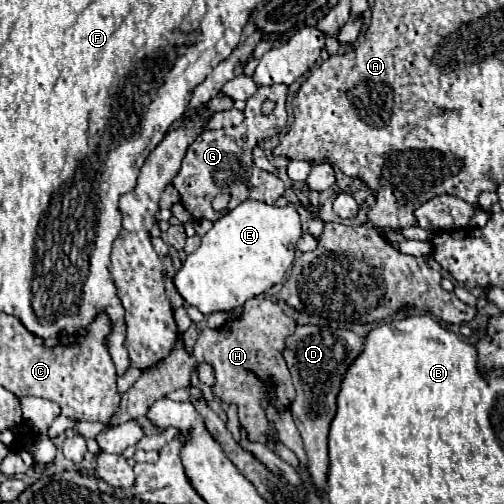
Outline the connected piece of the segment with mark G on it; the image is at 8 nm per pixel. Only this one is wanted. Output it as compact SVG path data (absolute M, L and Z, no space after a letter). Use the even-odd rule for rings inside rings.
M274 84L274 86L260 86L258 92L252 96L252 102L246 102L246 118L240 126L226 128L226 130L204 130L190 146L182 160L182 170L172 180L174 188L180 192L182 206L194 216L194 218L206 218L206 220L218 220L224 216L224 212L212 212L212 198L220 192L228 192L230 208L236 208L246 198L260 200L266 204L274 204L284 194L284 184L278 176L264 172L256 168L252 162L252 150L258 146L266 136L276 136L280 126L286 126L288 114L286 114L286 84ZM264 100L276 100L276 108L272 116L262 116L260 106Z

